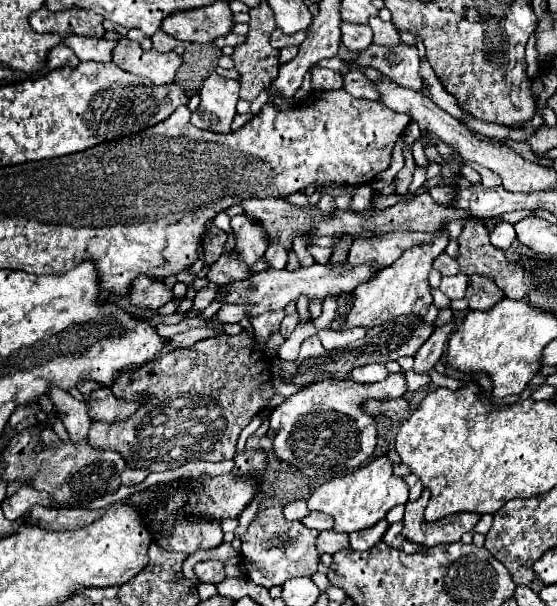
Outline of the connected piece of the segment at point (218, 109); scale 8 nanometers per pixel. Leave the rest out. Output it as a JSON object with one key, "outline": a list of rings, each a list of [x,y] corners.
{"outline":[[[211,74],[201,88],[201,106],[191,114],[191,124],[201,130],[229,132],[237,114],[239,82]]]}

